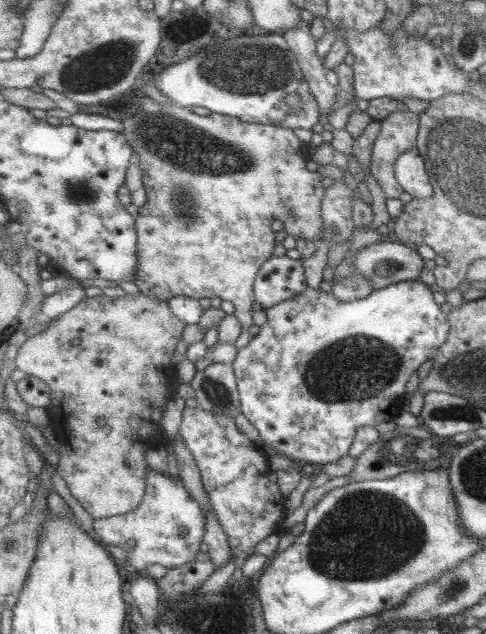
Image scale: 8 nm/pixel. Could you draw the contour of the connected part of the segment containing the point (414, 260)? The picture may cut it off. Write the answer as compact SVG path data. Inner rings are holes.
M394 238L359 250L352 264L355 272L364 275L375 289L402 281L419 280L421 269L425 267L425 261L417 250Z

